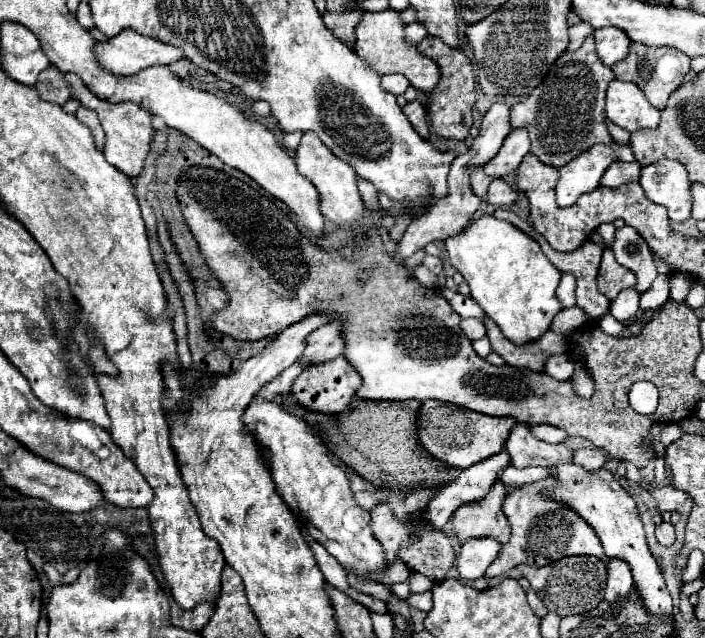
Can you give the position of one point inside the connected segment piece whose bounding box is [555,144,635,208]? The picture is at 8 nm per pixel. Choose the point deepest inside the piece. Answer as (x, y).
(582, 175)

